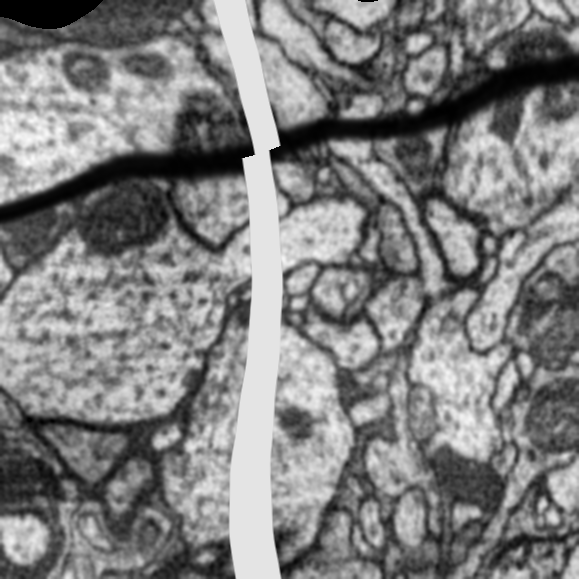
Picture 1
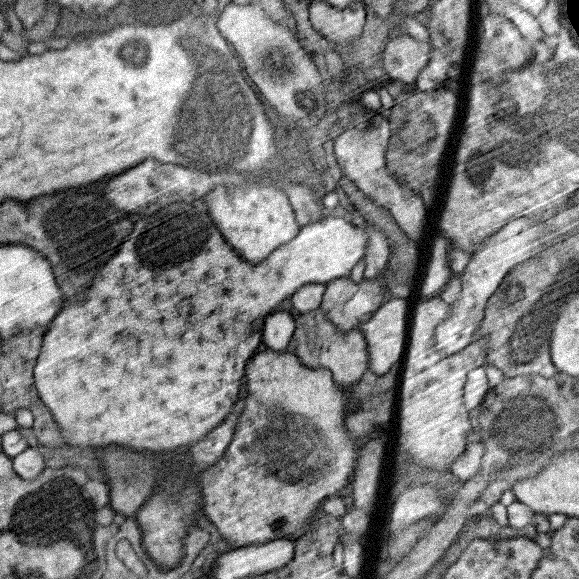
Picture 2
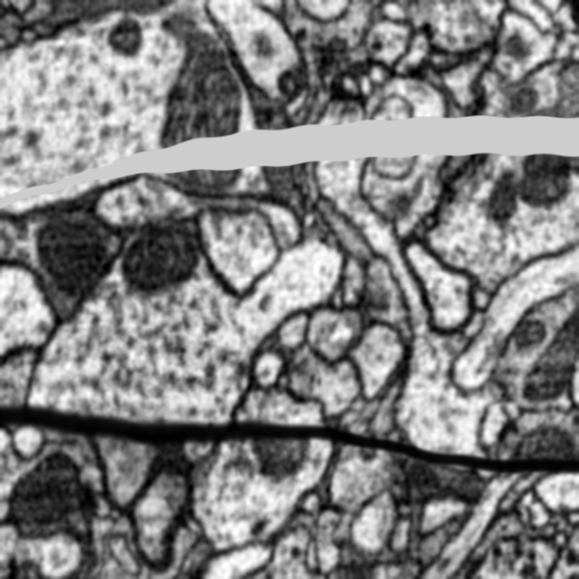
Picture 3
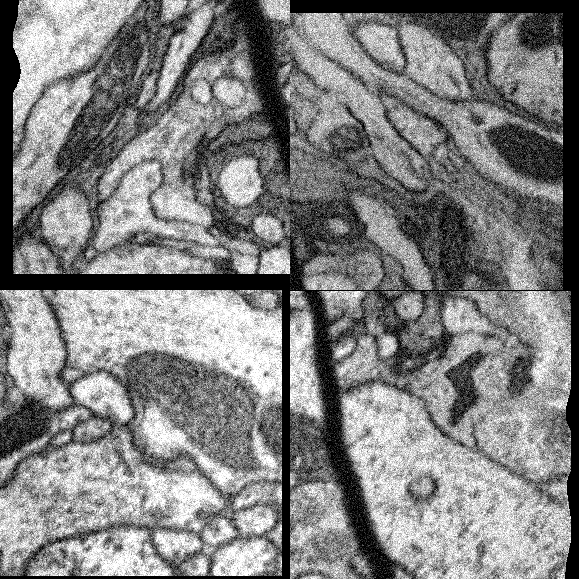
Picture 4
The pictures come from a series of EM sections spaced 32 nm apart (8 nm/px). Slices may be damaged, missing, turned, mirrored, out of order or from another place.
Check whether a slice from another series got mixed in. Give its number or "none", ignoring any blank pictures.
4

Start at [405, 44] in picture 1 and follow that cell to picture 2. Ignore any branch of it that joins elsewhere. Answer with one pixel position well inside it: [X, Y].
[416, 29]

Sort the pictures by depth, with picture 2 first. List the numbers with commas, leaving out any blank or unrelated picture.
2, 3, 1

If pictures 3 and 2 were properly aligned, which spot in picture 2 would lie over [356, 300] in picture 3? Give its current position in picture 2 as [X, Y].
[377, 276]

